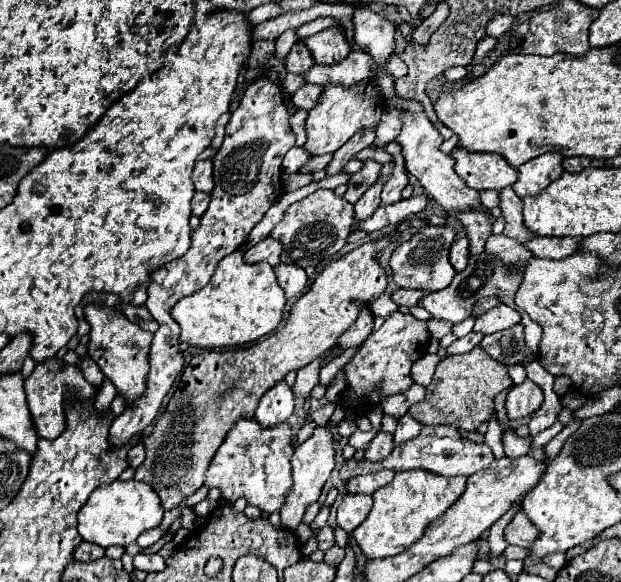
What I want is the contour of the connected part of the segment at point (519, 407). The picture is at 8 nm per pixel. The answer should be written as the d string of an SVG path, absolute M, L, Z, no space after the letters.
M527 378L523 384L513 386L511 392L507 394L507 400L505 400L507 418L517 420L527 414L533 414L541 404L543 404L541 388Z

